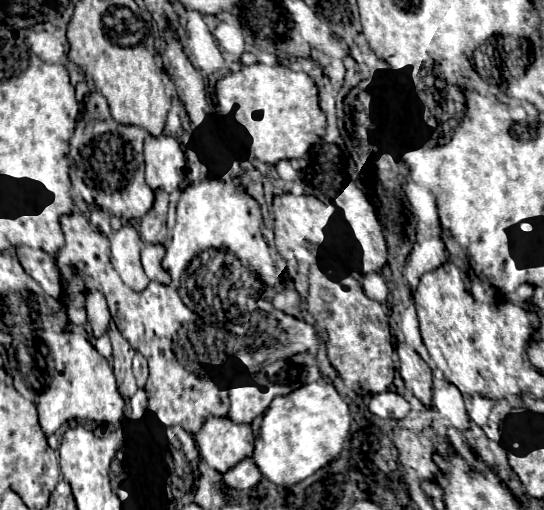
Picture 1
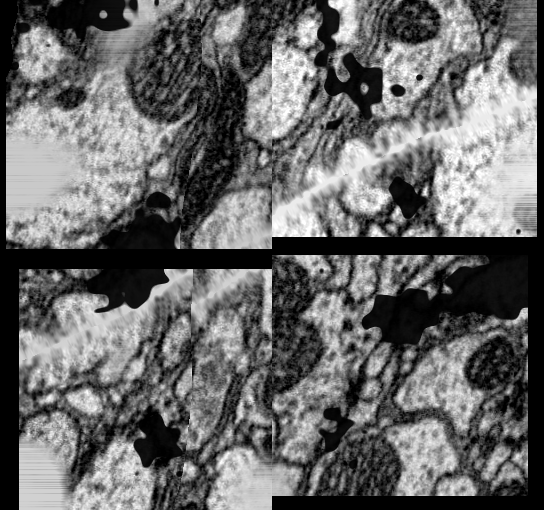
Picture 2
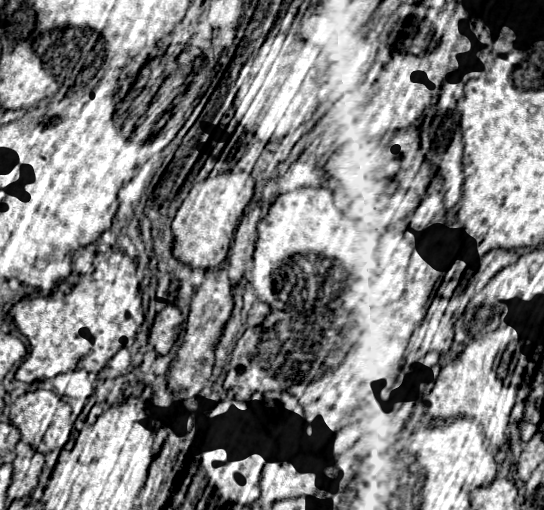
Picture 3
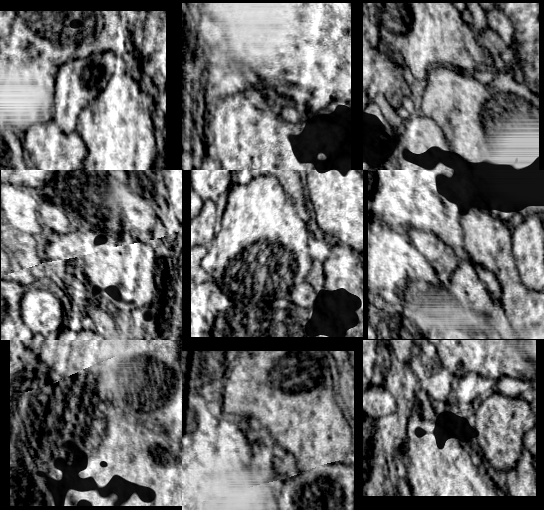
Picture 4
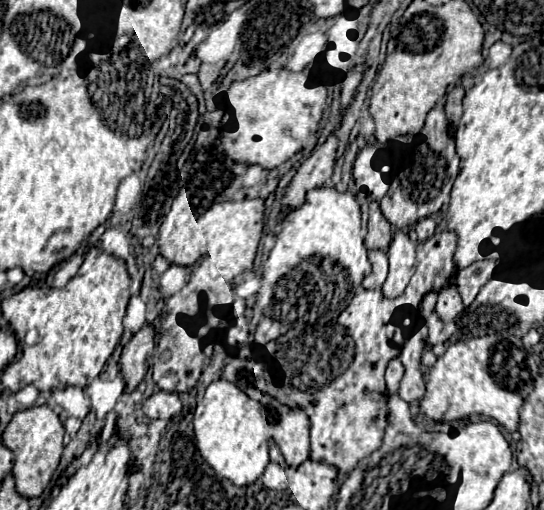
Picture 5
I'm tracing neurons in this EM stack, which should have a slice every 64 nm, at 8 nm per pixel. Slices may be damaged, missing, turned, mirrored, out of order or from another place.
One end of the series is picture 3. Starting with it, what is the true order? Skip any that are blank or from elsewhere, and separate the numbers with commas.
3, 2, 4, 5, 1

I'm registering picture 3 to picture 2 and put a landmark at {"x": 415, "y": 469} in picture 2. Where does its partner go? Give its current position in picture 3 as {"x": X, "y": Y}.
{"x": 446, "y": 474}

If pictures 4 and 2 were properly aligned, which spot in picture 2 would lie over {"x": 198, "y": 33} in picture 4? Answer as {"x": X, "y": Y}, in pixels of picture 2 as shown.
{"x": 170, "y": 173}

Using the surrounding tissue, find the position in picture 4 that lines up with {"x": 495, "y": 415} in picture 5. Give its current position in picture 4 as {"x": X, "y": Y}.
{"x": 424, "y": 59}

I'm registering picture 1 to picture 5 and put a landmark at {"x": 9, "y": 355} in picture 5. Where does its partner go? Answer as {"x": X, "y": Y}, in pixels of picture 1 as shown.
{"x": 533, "y": 363}

